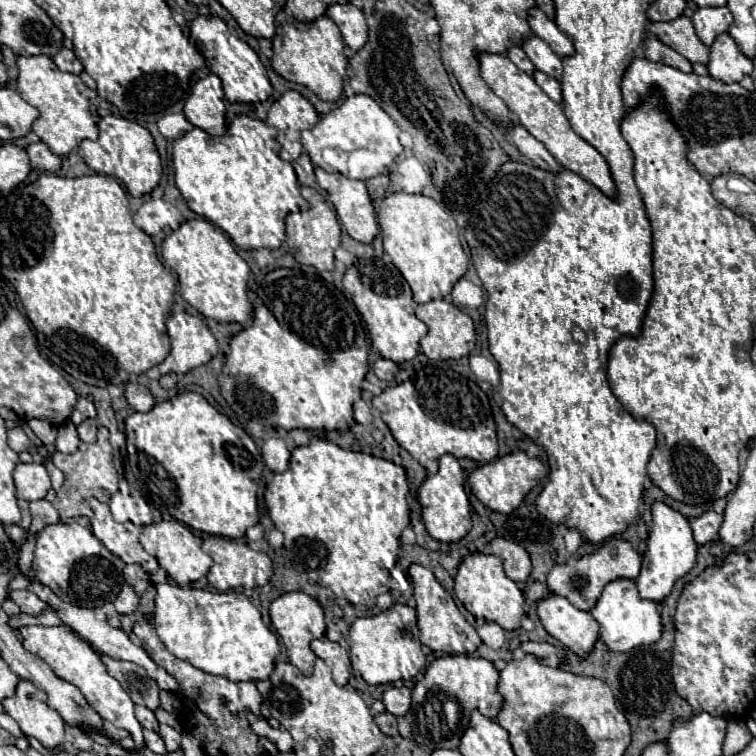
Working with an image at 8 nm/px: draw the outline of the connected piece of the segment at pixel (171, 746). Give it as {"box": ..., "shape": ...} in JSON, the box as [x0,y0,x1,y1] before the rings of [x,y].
{"box":[158,725,182,753],"shape":[[[160,725],[160,731],[158,731],[158,733],[160,733],[160,737],[164,739],[168,753],[180,749],[180,737],[182,737],[182,735],[180,735],[176,729],[172,729],[170,725]]]}

